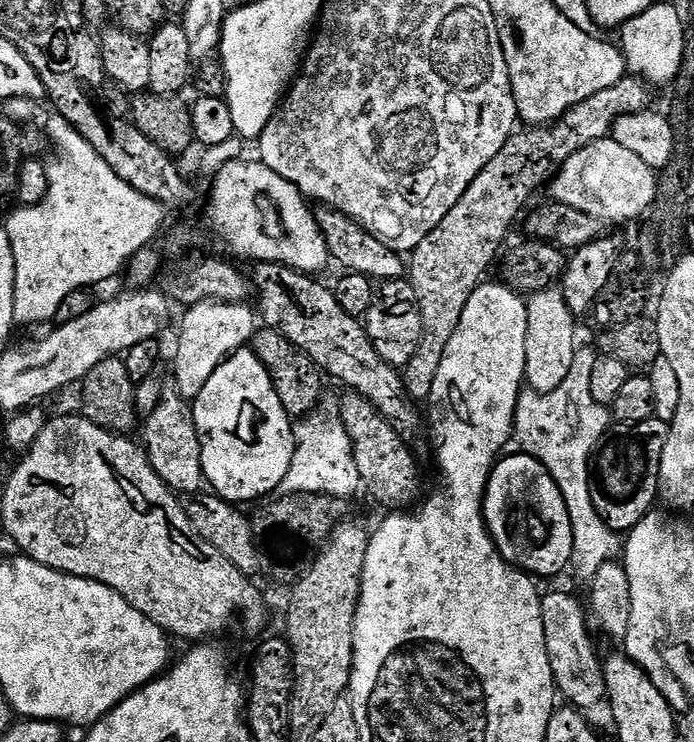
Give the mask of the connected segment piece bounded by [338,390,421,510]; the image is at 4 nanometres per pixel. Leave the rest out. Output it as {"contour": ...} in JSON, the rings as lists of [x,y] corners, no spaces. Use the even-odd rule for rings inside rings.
{"contour":[[[348,390],[340,400],[338,415],[350,434],[354,462],[358,466],[361,481],[372,491],[372,496],[388,510],[408,510],[421,499],[420,480],[416,477],[416,460],[412,457],[409,445],[382,418],[382,414],[369,400]]]}

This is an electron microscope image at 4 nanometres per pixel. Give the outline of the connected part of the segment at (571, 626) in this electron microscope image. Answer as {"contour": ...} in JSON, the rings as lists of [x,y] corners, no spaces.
{"contour":[[[568,592],[543,593],[542,630],[546,630],[546,654],[550,658],[550,670],[554,674],[557,693],[564,696],[569,705],[577,710],[589,710],[605,703],[608,691],[604,681],[602,656],[596,653],[592,645],[592,636],[588,633],[590,620],[586,608]]]}

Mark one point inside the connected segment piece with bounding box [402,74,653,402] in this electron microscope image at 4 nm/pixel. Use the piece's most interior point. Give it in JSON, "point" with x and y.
{"point":[449,264]}

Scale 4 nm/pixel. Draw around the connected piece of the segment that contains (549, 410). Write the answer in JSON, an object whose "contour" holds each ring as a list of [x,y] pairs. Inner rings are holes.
{"contour":[[[577,347],[574,366],[570,366],[570,374],[566,374],[566,380],[545,396],[531,390],[521,394],[512,423],[514,444],[520,447],[517,449],[546,466],[566,502],[574,534],[572,564],[584,582],[591,581],[592,576],[598,574],[599,567],[617,559],[622,552],[621,533],[610,530],[610,526],[602,522],[598,510],[594,510],[594,498],[590,494],[592,457],[610,427],[609,409],[594,402],[594,394],[590,394],[590,374],[594,370],[597,355],[595,347]]]}

